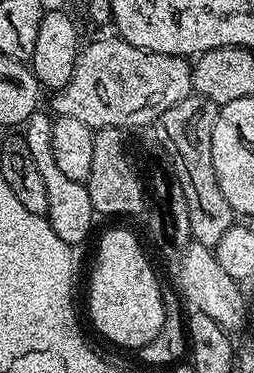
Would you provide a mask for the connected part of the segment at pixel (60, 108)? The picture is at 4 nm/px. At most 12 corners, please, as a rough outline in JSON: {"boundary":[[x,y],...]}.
{"boundary":[[110,34],[78,51],[52,111],[83,126],[156,125],[193,64]]}

